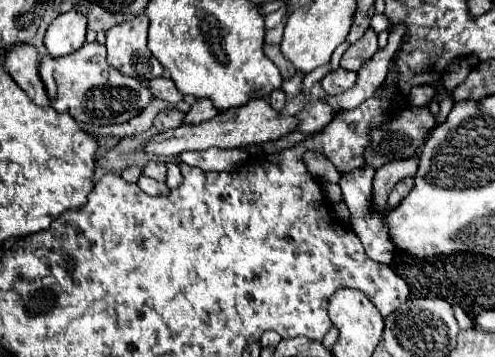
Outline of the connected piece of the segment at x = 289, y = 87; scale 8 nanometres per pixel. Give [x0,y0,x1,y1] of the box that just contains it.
[282,73,302,99]

